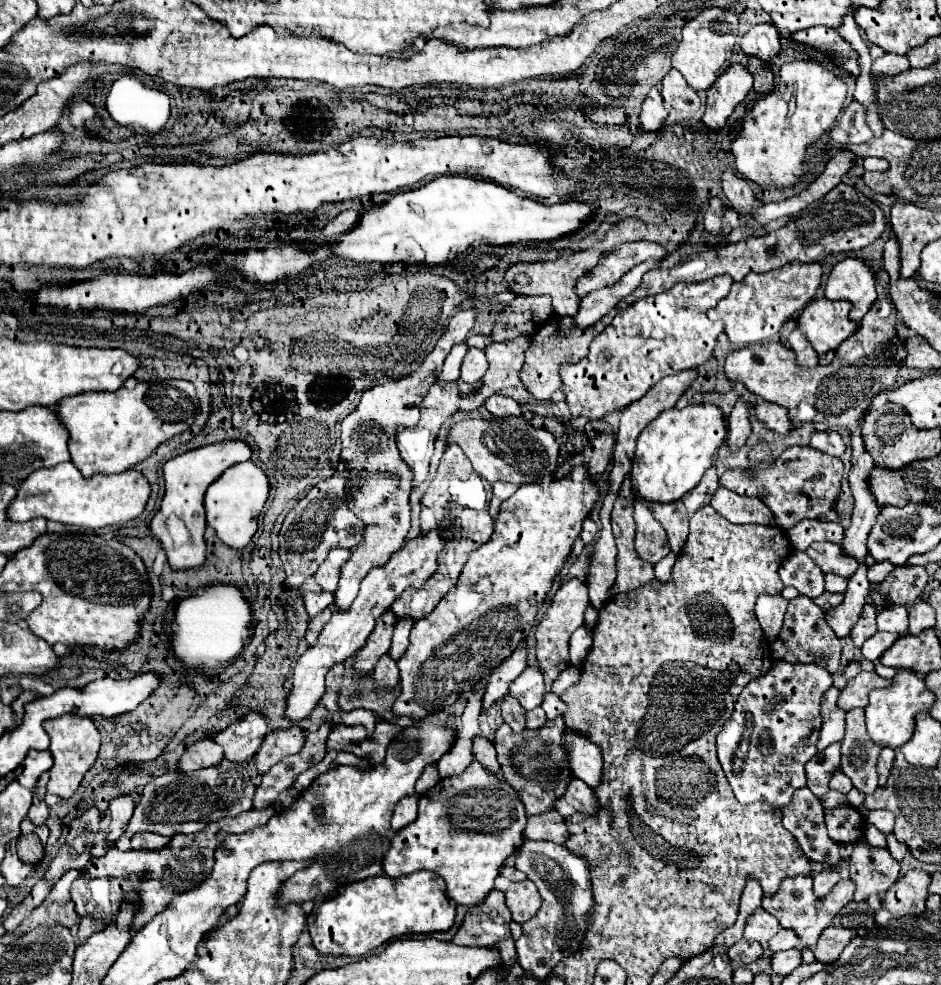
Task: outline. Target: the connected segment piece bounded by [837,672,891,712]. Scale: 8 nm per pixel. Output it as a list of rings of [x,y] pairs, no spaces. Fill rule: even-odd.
[[[861,672],[855,678],[851,678],[847,682],[847,686],[841,690],[837,704],[845,712],[851,708],[857,708],[857,706],[865,708],[867,706],[867,694],[873,688],[887,688],[889,684],[891,684],[891,680],[885,680],[875,672]]]

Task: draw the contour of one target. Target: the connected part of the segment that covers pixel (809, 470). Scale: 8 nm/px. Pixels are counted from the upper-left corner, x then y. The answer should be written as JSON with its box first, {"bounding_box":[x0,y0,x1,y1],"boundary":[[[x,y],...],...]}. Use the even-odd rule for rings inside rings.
{"bounding_box":[719,446,843,530],"boundary":[[[791,446],[771,466],[759,466],[753,470],[727,470],[719,478],[719,484],[743,496],[761,496],[775,514],[775,522],[789,530],[803,518],[817,518],[819,514],[829,512],[841,492],[842,478],[843,462],[839,458],[817,452],[811,446]]]}

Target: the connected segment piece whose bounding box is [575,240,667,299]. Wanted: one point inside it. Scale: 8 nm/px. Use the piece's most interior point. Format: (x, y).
(619, 262)

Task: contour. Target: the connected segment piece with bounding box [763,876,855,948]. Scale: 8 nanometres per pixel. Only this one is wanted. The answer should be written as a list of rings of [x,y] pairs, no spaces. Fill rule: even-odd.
[[[797,876],[797,878],[785,878],[779,886],[779,892],[775,896],[765,896],[763,898],[763,908],[773,914],[783,928],[797,932],[797,938],[807,946],[815,946],[819,934],[831,924],[831,920],[839,914],[839,910],[851,902],[855,886],[851,880],[839,880],[839,884],[829,892],[825,898],[817,898],[811,890],[811,876]]]

